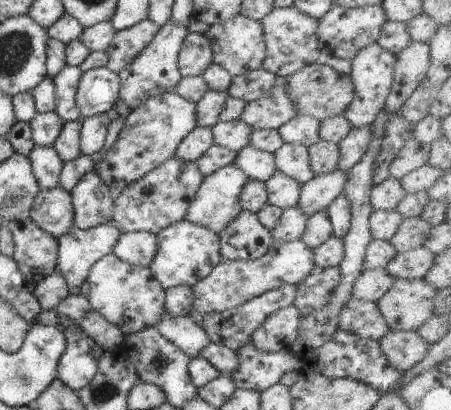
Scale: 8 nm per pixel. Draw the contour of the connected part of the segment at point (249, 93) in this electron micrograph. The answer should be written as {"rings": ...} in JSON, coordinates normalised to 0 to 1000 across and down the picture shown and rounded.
{"rings":[[[570,168],[512,190],[512,205],[503,222],[508,237],[537,244],[543,254],[574,244],[601,224],[614,195],[599,176]]]}

